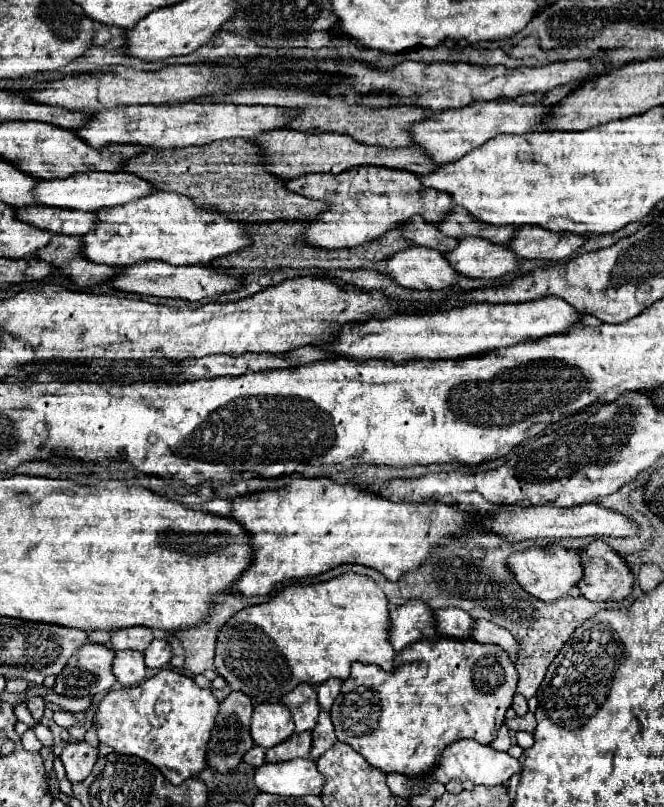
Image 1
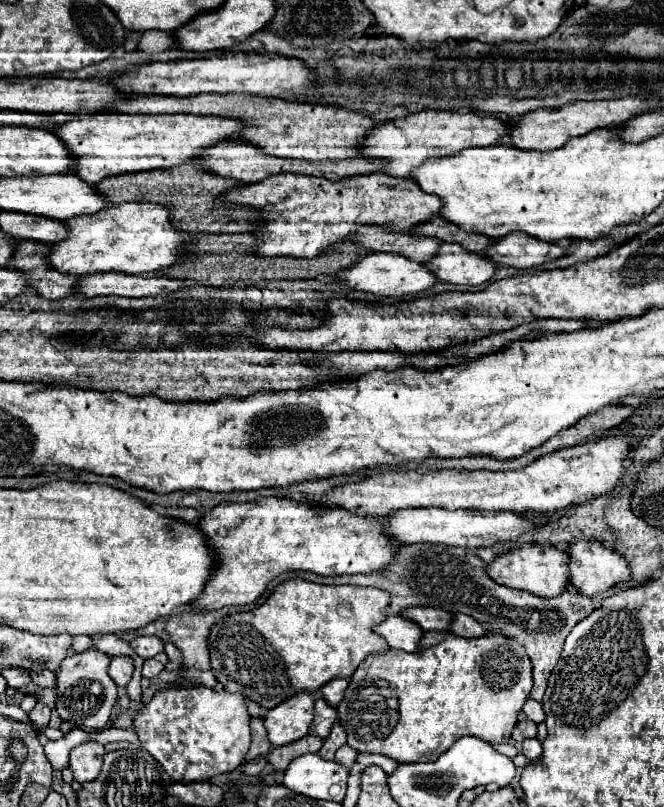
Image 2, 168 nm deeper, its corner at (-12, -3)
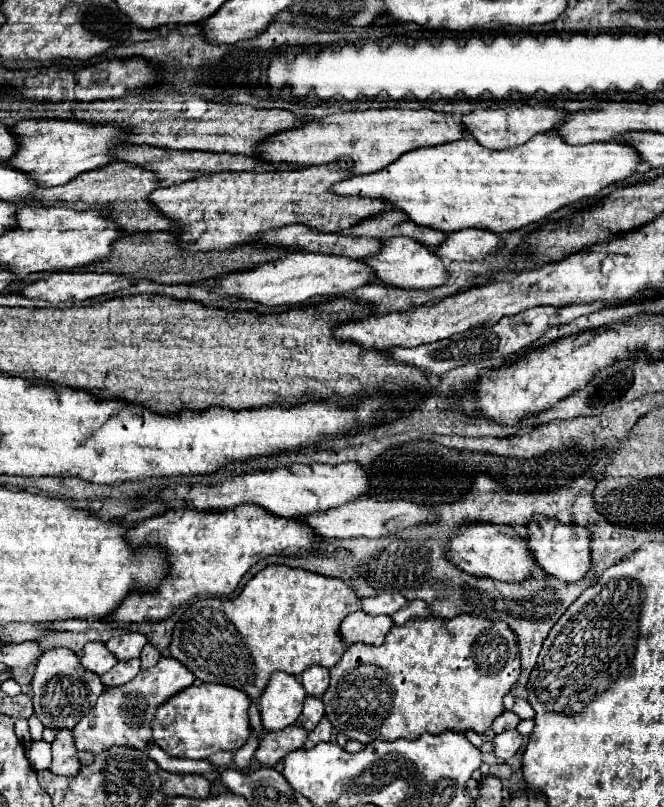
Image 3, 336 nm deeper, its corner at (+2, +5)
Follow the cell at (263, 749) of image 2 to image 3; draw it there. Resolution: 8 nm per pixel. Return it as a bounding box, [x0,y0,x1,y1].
[235,732,259,768]

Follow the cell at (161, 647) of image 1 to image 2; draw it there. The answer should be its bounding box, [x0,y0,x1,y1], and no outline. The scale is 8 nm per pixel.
[143,652,167,678]

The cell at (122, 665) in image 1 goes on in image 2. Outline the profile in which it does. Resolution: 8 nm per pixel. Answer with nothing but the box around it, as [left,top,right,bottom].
[109,656,135,686]

